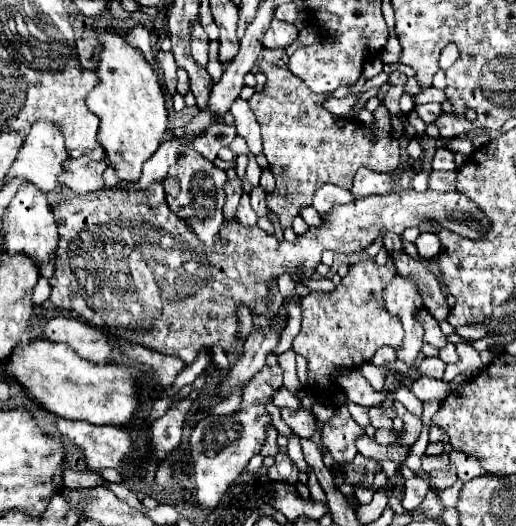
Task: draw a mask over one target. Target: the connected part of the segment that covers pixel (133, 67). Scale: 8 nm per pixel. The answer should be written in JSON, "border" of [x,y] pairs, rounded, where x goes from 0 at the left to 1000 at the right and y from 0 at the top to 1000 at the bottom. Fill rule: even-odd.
{"border":[[[207,57],[207,72],[188,106],[192,160],[172,175],[169,202],[196,228],[188,270],[203,289],[200,308],[215,316],[231,338],[246,346],[266,346],[277,308],[300,293],[324,247],[316,167],[300,133],[281,118],[277,103],[250,87],[246,76],[223,57]]]}

